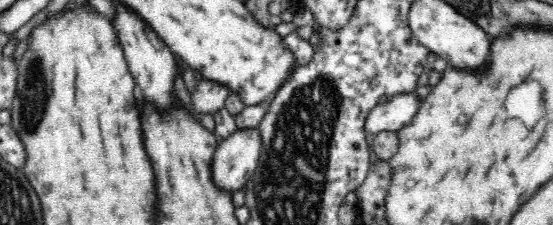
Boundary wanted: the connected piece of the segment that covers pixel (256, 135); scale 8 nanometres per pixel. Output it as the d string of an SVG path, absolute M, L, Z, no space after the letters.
M254 128L237 130L226 139L219 138L219 144L213 155L211 165L213 184L221 192L230 194L231 197L238 191L244 191L259 164L262 144L260 132Z

